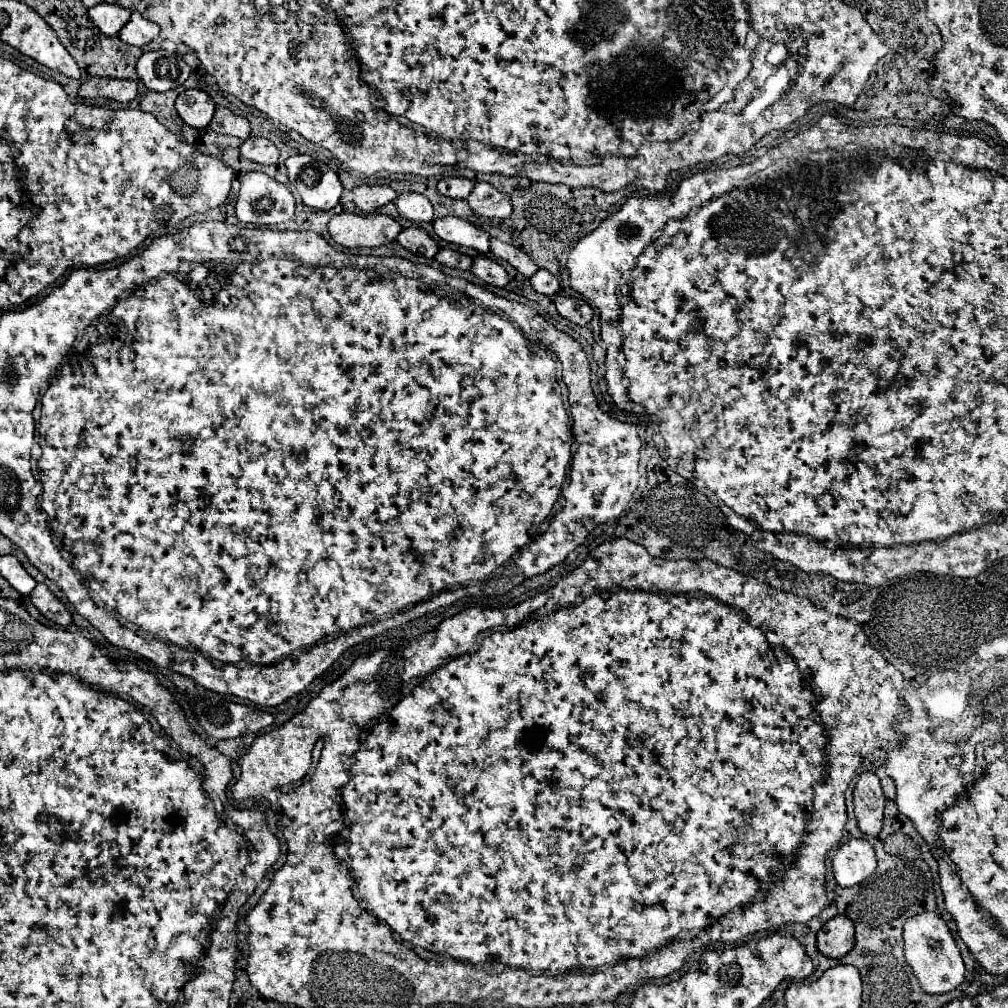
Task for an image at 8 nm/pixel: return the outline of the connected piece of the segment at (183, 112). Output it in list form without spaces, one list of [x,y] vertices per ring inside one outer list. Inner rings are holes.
[[[185,89],[177,101],[175,101],[175,109],[179,113],[179,117],[189,125],[189,127],[207,127],[213,111],[215,111],[215,103],[213,99],[205,93],[205,91],[197,91],[197,89]]]

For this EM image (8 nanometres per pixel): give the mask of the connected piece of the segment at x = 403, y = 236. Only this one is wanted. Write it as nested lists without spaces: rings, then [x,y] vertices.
[[[419,227],[403,229],[403,231],[399,233],[397,241],[399,241],[405,249],[409,249],[409,251],[413,251],[413,253],[419,253],[421,247],[423,247],[423,249],[425,249],[425,251],[423,251],[425,257],[435,257],[437,251],[439,251],[439,245],[433,241],[433,237],[431,237],[425,229],[419,229]]]

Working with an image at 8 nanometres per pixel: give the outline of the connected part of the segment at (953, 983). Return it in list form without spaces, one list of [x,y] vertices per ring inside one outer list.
[[[919,913],[905,923],[905,959],[911,965],[921,989],[931,995],[949,993],[963,983],[965,965],[961,953],[947,929],[947,923],[937,913]]]

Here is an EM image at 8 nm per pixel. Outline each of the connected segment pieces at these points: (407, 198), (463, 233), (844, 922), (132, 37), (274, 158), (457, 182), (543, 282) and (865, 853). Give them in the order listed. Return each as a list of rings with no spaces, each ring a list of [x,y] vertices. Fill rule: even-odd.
[[[405,191],[395,199],[395,205],[397,205],[397,211],[411,221],[431,221],[433,219],[433,205],[421,193]]]
[[[441,217],[433,223],[435,233],[453,245],[461,245],[461,247],[473,247],[481,253],[489,251],[489,233],[465,219],[459,217]]]
[[[837,915],[829,919],[817,933],[817,949],[831,959],[841,959],[853,949],[855,943],[855,929],[853,921]]]
[[[133,11],[129,23],[121,29],[119,39],[123,43],[135,45],[135,47],[145,47],[159,35],[159,25],[153,21],[147,21],[139,11]]]
[[[249,137],[241,143],[241,155],[249,161],[261,163],[261,165],[275,165],[279,161],[279,149],[263,137]]]
[[[445,177],[437,183],[437,189],[451,199],[465,199],[471,193],[473,185],[475,183],[465,177]]]
[[[539,269],[531,277],[531,285],[537,293],[543,293],[543,295],[555,295],[559,291],[559,279],[553,273],[549,273],[547,269]]]
[[[849,839],[833,855],[833,875],[839,887],[853,887],[877,869],[875,849],[867,839]]]

